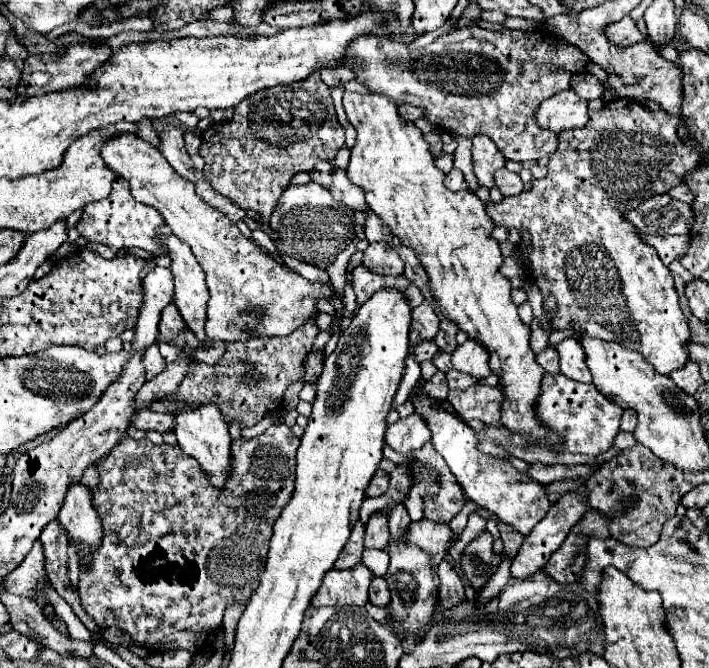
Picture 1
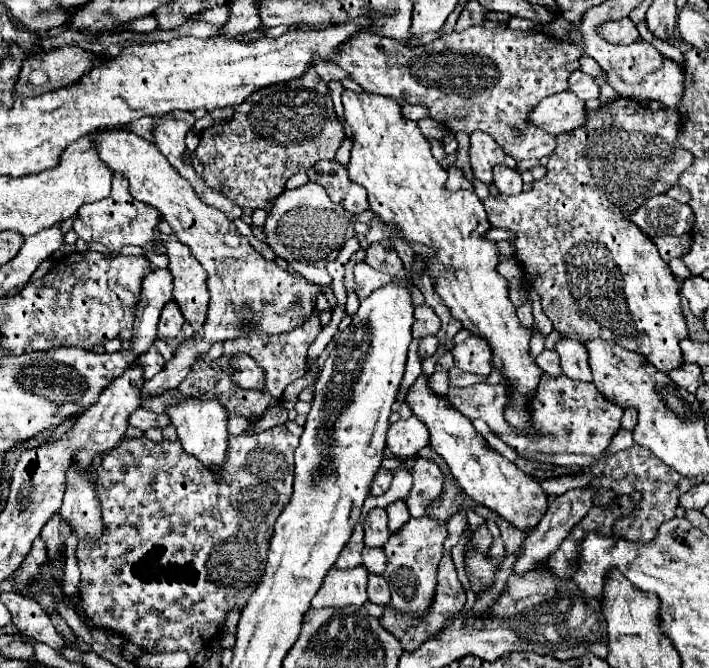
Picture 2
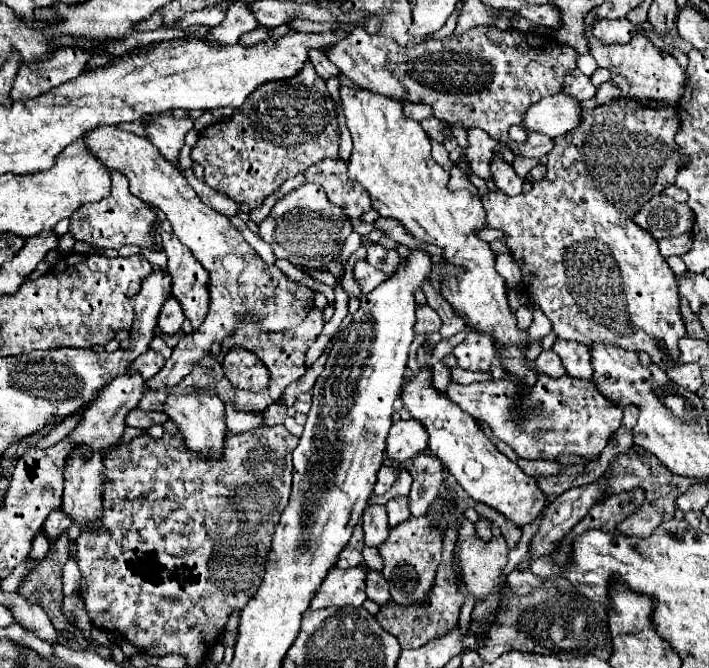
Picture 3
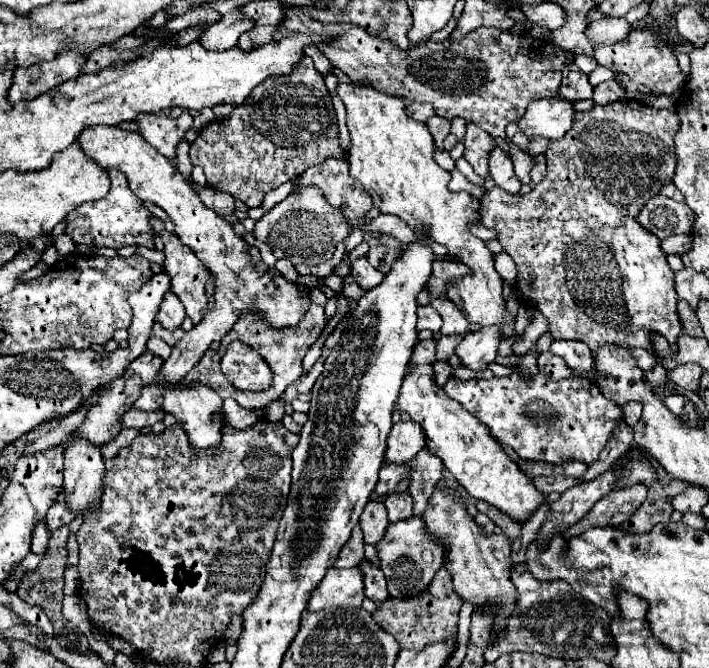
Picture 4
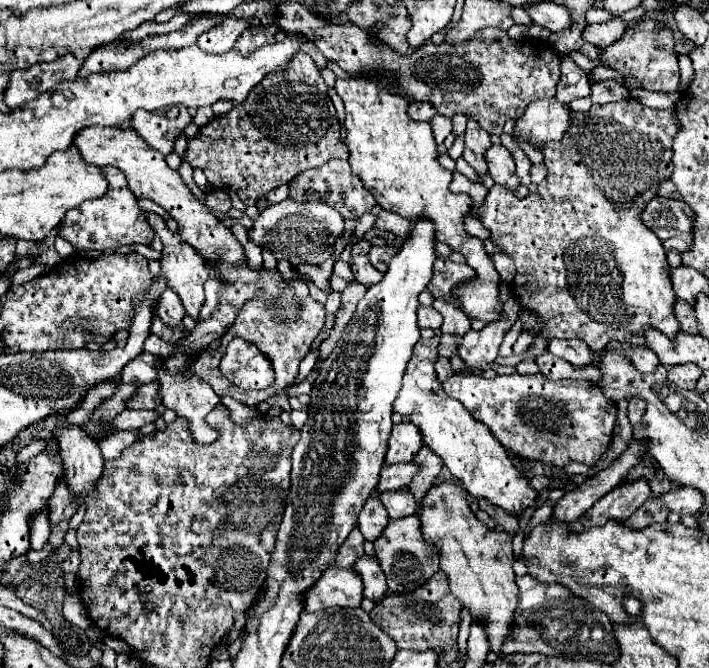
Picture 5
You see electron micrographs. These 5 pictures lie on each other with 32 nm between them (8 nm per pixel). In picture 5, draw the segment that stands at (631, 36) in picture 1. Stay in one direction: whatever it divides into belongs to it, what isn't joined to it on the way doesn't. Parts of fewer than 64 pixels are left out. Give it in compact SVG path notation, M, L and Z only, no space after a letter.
M618 18L610 20L610 22L604 22L604 24L588 24L582 32L582 38L588 40L590 44L594 44L594 46L606 48L624 34L626 26L628 24L624 20L618 20Z

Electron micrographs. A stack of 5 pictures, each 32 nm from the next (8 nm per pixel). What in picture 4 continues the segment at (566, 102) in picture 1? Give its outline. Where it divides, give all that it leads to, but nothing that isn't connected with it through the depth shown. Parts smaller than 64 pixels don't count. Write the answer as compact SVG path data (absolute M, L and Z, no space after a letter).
M554 98L534 100L526 114L520 118L518 128L528 136L540 136L546 140L560 140L572 126L574 108L570 102Z

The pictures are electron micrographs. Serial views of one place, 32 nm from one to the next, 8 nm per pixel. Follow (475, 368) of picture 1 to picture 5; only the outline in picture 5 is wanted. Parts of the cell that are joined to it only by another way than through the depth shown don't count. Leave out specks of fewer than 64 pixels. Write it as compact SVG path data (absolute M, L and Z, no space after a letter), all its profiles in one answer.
M510 298L504 304L504 312L500 314L500 320L488 324L480 332L470 330L464 336L458 348L458 356L472 368L486 368L488 364L492 364L498 356L498 348L502 344L504 334L518 318L518 310L520 310L520 304L516 304L516 300Z

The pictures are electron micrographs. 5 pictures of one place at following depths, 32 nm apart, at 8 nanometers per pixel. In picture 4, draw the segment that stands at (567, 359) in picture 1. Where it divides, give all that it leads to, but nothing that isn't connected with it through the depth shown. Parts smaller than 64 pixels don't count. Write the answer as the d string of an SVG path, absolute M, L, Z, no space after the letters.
M554 340L550 346L550 352L556 356L562 356L566 364L578 374L584 374L594 366L594 356L590 348L580 340Z

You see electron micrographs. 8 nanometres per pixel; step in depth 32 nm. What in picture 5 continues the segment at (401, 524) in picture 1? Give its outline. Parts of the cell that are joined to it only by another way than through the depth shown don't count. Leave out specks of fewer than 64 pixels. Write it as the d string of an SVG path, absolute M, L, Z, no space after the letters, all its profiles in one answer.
M408 488L384 490L384 492L378 492L378 498L386 506L390 518L404 518L404 516L410 516L416 512L414 494Z

